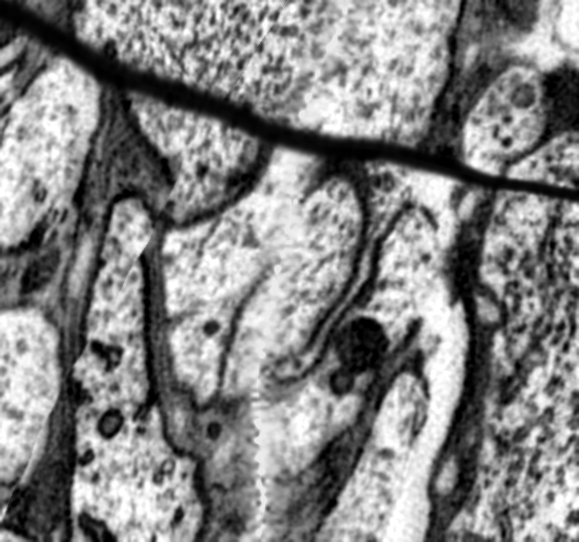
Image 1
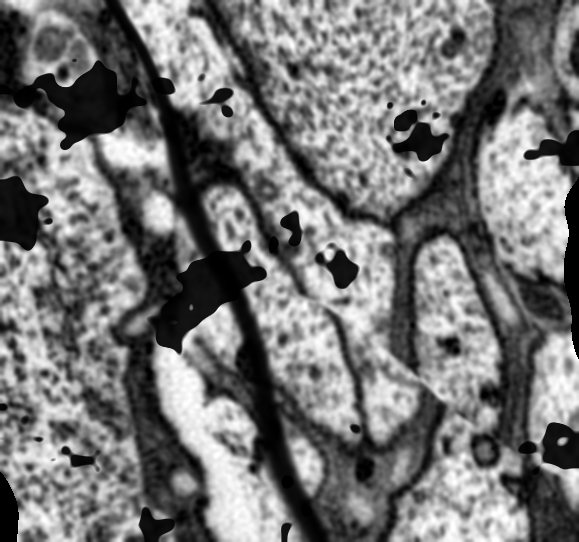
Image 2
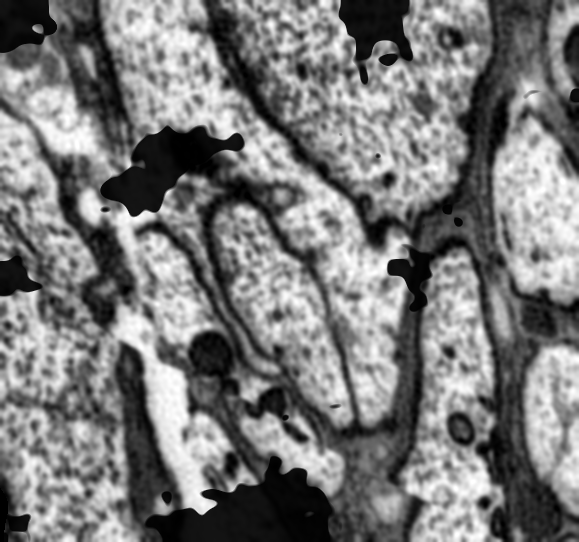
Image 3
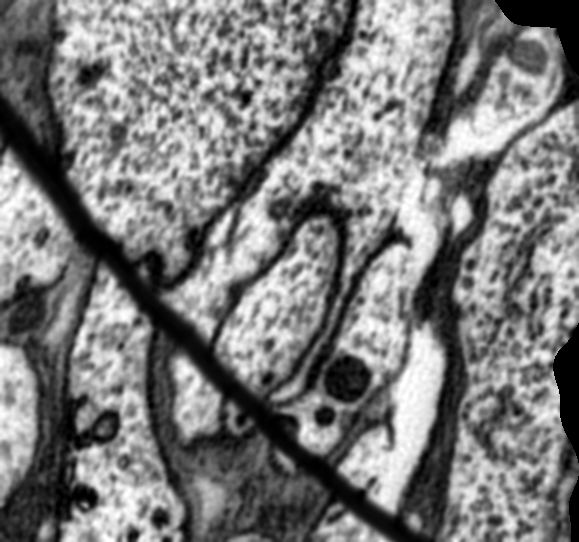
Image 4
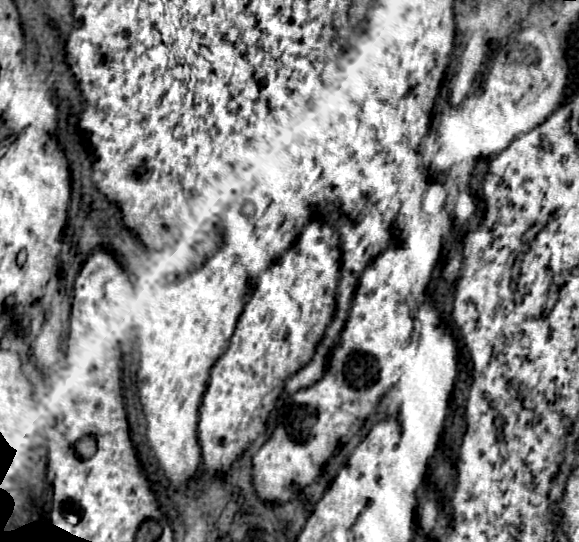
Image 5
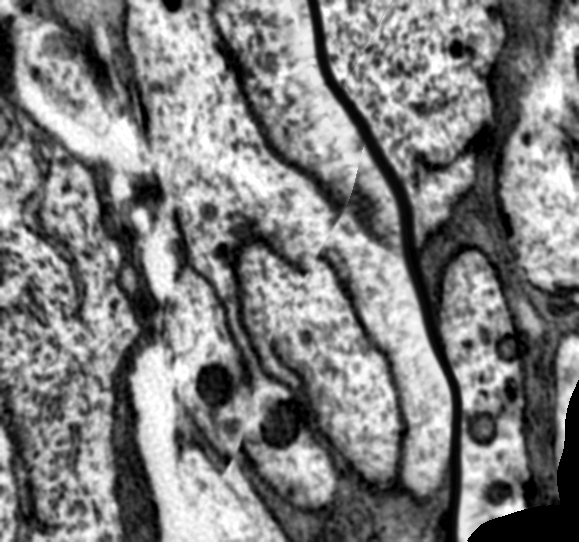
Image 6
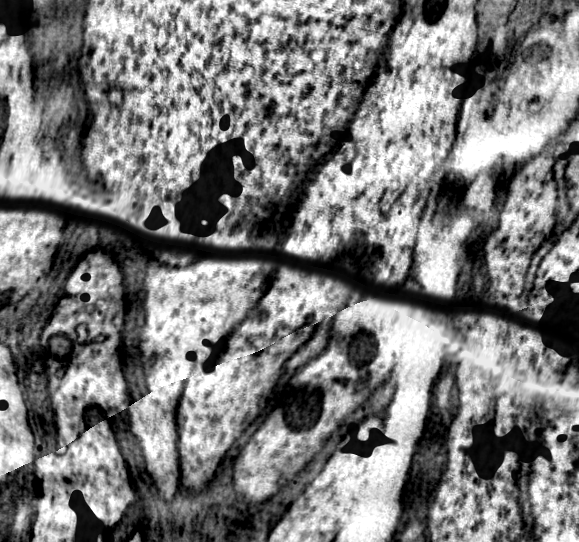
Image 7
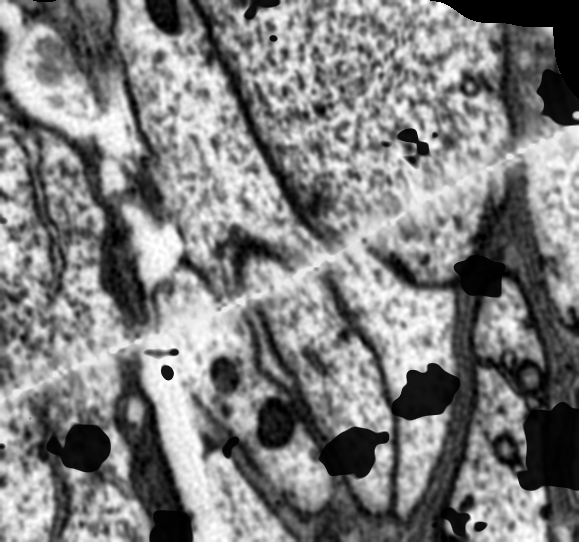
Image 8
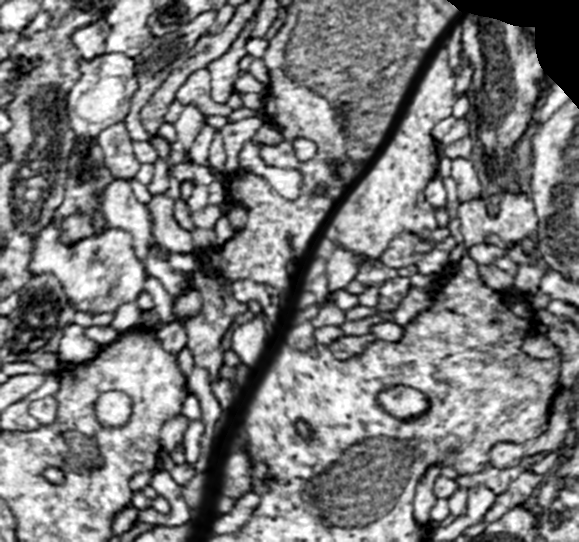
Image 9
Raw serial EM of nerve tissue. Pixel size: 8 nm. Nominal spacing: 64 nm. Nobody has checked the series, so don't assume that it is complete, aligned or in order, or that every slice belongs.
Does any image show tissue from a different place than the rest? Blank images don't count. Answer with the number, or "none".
9

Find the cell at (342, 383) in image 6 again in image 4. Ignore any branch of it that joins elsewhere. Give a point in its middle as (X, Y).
(276, 316)

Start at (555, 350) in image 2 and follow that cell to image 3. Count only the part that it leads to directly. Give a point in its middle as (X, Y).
(566, 412)

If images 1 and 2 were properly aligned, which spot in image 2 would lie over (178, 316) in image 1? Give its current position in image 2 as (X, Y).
(373, 308)

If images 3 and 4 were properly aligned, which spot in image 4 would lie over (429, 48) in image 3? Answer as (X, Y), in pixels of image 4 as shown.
(114, 78)

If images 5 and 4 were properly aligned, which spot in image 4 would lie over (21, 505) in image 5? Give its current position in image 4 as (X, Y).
(35, 492)

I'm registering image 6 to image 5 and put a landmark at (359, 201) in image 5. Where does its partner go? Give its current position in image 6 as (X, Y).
(212, 215)

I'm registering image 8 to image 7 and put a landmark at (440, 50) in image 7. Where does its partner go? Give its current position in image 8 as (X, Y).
(153, 45)

